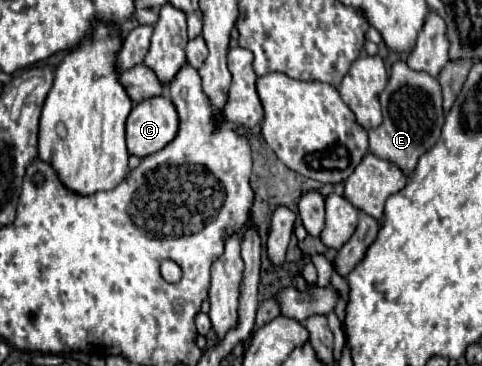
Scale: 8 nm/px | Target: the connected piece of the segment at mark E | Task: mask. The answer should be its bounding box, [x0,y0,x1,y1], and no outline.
[369,61,445,175]

